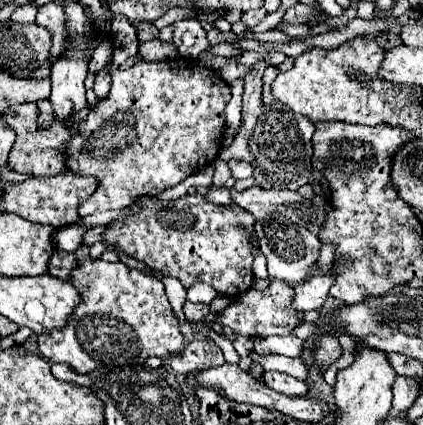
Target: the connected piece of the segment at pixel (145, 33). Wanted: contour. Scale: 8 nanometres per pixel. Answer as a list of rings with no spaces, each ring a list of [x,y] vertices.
[[[134,23],[134,29],[136,29],[138,41],[148,41],[158,35],[158,29],[154,27],[154,23]]]

